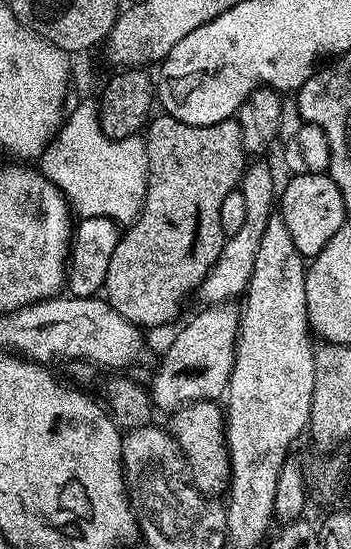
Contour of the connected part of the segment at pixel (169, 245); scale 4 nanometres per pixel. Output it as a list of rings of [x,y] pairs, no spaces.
[[[154,115],[143,132],[145,153],[149,159],[149,185],[145,188],[145,201],[137,219],[121,232],[121,241],[115,246],[115,254],[111,254],[111,262],[107,266],[107,278],[103,289],[104,299],[109,301],[110,306],[119,314],[123,314],[123,318],[127,318],[127,322],[136,324],[142,330],[161,328],[164,324],[171,323],[180,314],[181,303],[192,292],[194,295],[200,289],[207,274],[215,266],[227,239],[223,226],[219,226],[219,210],[223,207],[223,198],[227,198],[227,194],[231,194],[240,185],[241,175],[245,173],[247,167],[247,153],[243,146],[243,138],[239,134],[236,119],[230,118],[223,122],[215,122],[211,126],[191,126],[179,122],[174,116],[160,115]]]

